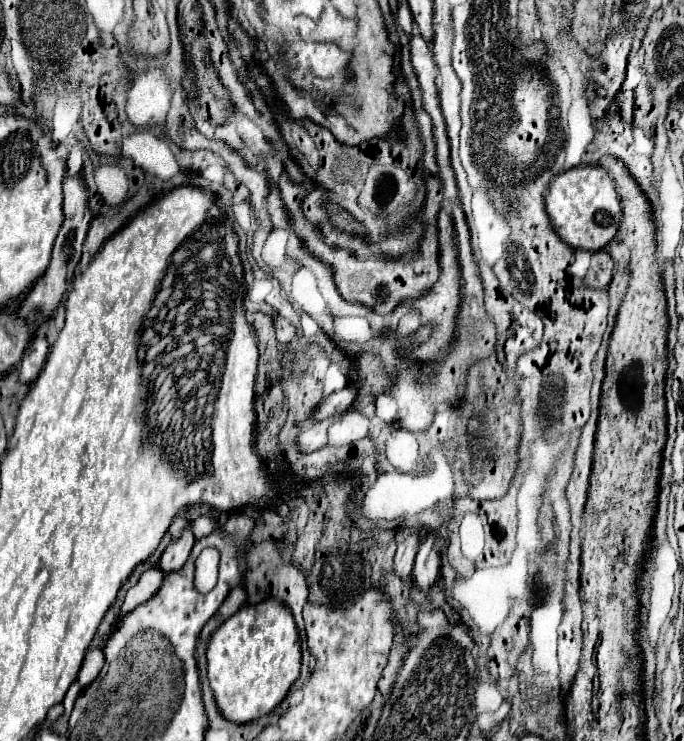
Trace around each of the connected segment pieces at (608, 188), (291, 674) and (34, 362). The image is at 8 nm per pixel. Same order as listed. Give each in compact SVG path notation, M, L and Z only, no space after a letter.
M578 165L554 177L546 195L546 213L554 223L558 237L572 249L600 251L616 235L620 223L620 197L614 189L614 181L602 167Z
M276 599L244 605L212 633L206 657L208 681L224 719L250 723L268 715L286 697L300 673L300 637L294 617Z
M34 337L24 355L22 355L22 361L20 361L20 383L34 383L36 377L40 375L44 363L46 363L46 355L48 355L48 341L46 337Z

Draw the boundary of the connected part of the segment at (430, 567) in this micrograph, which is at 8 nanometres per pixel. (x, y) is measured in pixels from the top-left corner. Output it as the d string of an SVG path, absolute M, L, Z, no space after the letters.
M426 535L426 539L420 543L420 549L414 561L412 581L416 583L416 587L420 587L420 591L426 591L438 581L438 575L440 575L438 571L440 571L440 553L436 547L436 539L434 535Z

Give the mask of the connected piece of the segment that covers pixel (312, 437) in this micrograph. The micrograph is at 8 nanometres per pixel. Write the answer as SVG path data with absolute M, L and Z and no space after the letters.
M332 417L332 419L326 419L326 421L314 423L314 425L310 425L310 427L304 427L304 429L300 431L300 435L296 437L296 443L298 443L300 451L302 451L302 453L312 453L312 451L322 449L322 447L326 445L326 441L328 441L326 429L328 429L328 425L330 425L332 421L336 421L336 419L340 419L340 417Z

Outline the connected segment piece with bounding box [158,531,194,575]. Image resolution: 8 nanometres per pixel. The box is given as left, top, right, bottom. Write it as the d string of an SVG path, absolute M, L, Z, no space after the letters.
M184 531L184 535L182 535L180 539L174 539L174 541L166 547L166 551L162 553L162 557L160 557L158 567L162 569L162 573L168 575L168 573L172 573L172 571L182 569L184 563L186 563L186 559L188 559L188 555L190 555L192 545L194 545L194 535L192 535L192 531Z

